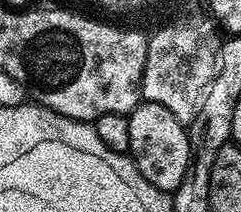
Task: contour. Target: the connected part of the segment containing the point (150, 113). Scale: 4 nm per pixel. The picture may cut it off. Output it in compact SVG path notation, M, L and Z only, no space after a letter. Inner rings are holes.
M140 100L139 106L132 109L128 118L129 125L129 156L135 161L137 170L149 181L154 187L161 191L172 194L177 187L181 187L181 179L185 179L185 171L191 162L191 138L189 129L184 122L173 115L173 111L161 107L161 103Z

